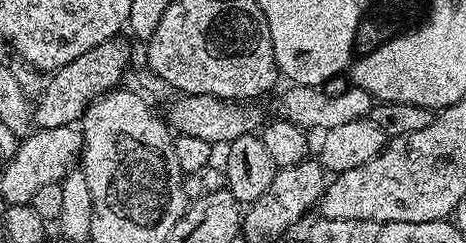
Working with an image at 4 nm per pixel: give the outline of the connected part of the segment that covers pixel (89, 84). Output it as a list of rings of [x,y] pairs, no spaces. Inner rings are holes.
[[[124,36],[106,40],[90,52],[82,52],[78,60],[66,64],[47,79],[44,89],[40,91],[34,102],[35,125],[45,130],[79,123],[97,98],[109,94],[111,90],[121,85],[120,77],[123,76],[131,58],[132,46]]]

